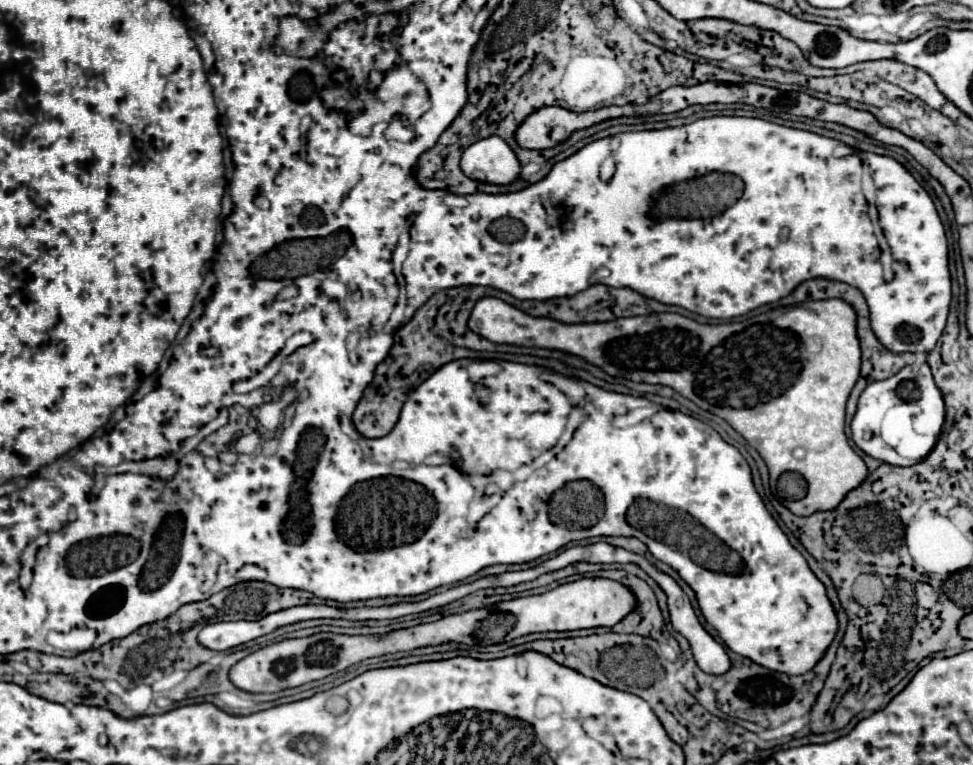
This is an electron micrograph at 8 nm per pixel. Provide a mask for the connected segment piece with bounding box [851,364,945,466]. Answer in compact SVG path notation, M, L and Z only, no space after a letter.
M923 364L923 366L905 366L899 374L887 378L887 380L881 380L881 382L873 382L869 384L861 398L859 398L859 406L857 406L857 412L855 412L855 418L851 422L851 438L855 440L855 444L869 456L877 458L877 460L883 460L891 466L913 466L917 464L915 460L909 460L909 458L903 458L899 456L889 444L883 442L881 438L881 422L883 422L883 416L889 408L897 406L897 404L911 404L911 422L915 428L919 430L929 430L929 440L931 440L931 446L929 450L935 446L939 434L941 434L941 428L943 428L943 422L945 422L945 404L943 404L943 394L939 390L939 386L935 384L933 380L933 374L931 374L931 368L929 364Z

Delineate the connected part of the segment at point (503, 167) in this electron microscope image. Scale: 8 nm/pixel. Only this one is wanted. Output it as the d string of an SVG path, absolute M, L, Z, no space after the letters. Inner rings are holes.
M489 136L463 152L461 170L473 180L507 186L519 178L521 162L507 142L499 136Z

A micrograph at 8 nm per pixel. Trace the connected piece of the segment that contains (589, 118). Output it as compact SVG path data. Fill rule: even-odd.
M627 104L627 106L609 106L609 108L601 108L601 110L593 110L593 112L583 112L583 114L577 114L577 112L569 112L565 108L559 108L559 106L547 106L547 108L541 108L537 110L535 114L531 114L517 130L517 142L521 148L529 148L529 150L545 150L545 148L553 148L557 144L561 144L563 140L567 140L573 132L577 130L583 130L583 128L589 128L593 124L599 124L599 122L605 122L605 120L611 120L611 118L621 118L621 116L637 116L639 114L639 108L635 104Z

